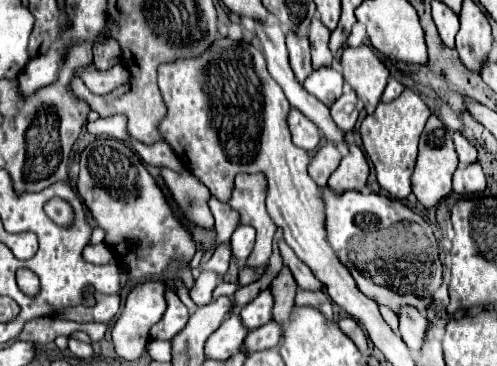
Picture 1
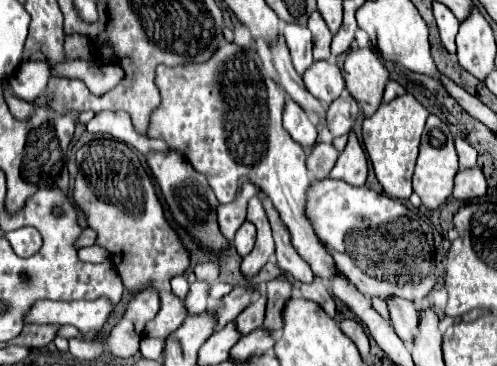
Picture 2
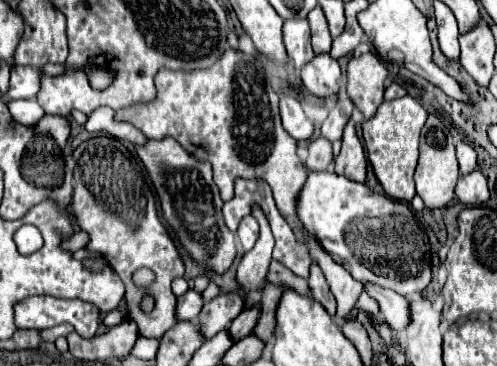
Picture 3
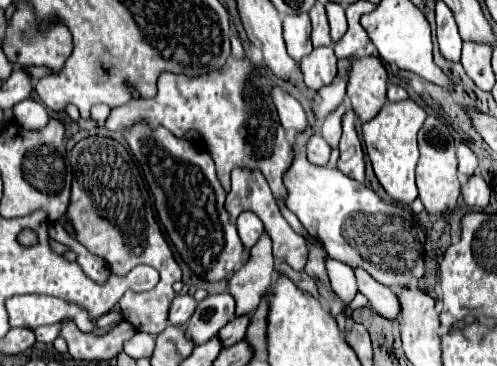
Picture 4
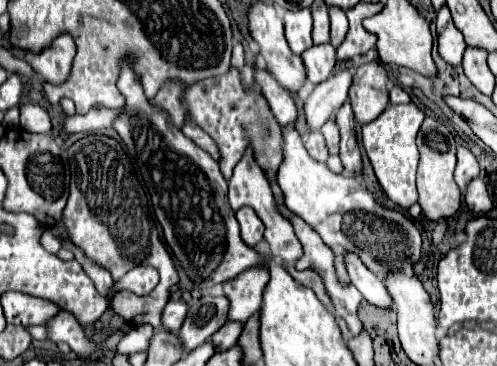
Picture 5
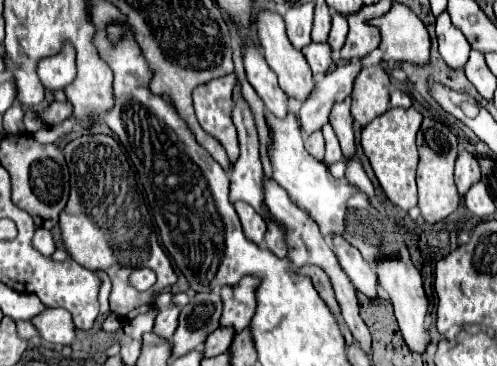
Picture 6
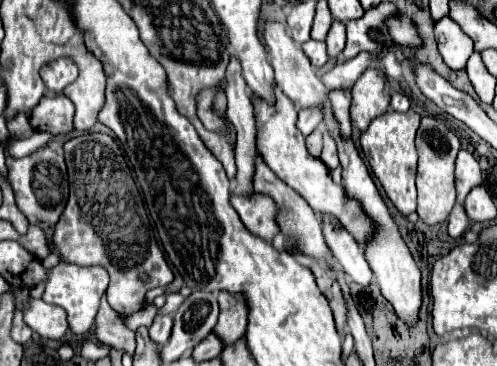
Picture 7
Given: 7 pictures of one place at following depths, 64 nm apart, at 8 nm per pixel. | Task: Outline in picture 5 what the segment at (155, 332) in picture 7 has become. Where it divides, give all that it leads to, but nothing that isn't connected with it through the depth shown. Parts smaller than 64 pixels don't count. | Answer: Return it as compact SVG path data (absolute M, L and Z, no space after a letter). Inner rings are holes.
M182 298L178 300L170 300L164 308L162 314L162 324L166 330L170 332L178 332L180 324L184 324L184 316L188 314L188 302L184 302Z

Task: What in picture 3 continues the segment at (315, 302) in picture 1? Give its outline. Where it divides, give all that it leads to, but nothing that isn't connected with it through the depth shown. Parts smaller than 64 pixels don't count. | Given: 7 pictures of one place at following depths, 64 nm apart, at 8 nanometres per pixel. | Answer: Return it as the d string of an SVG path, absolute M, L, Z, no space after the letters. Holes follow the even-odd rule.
M314 262L310 268L310 278L308 278L308 288L310 288L310 296L314 300L318 300L330 314L336 314L336 300L328 288L328 282L320 270L320 266Z

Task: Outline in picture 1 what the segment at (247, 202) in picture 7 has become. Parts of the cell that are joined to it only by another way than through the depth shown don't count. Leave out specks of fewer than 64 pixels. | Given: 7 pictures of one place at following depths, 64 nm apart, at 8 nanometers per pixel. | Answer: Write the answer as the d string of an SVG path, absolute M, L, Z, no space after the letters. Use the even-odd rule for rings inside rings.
M242 226L242 228L236 228L234 234L232 234L232 252L234 252L234 258L244 264L246 258L250 256L254 248L254 228L252 226Z

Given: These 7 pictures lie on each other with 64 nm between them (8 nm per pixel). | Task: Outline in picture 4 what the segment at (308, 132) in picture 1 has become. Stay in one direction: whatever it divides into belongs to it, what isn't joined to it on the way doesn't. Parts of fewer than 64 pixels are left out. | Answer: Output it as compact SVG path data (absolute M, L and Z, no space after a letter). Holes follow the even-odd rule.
M280 86L272 88L272 96L274 96L276 110L278 110L284 130L288 130L290 134L304 132L308 128L308 118L300 102L294 96L290 96L288 92L284 92Z

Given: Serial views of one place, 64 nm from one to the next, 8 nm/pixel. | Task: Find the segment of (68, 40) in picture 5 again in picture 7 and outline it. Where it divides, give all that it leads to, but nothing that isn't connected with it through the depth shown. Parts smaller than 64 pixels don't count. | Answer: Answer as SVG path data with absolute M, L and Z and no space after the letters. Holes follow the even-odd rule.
M58 58L48 62L40 72L44 86L54 92L62 92L68 84L72 84L78 78L78 68L72 58Z

